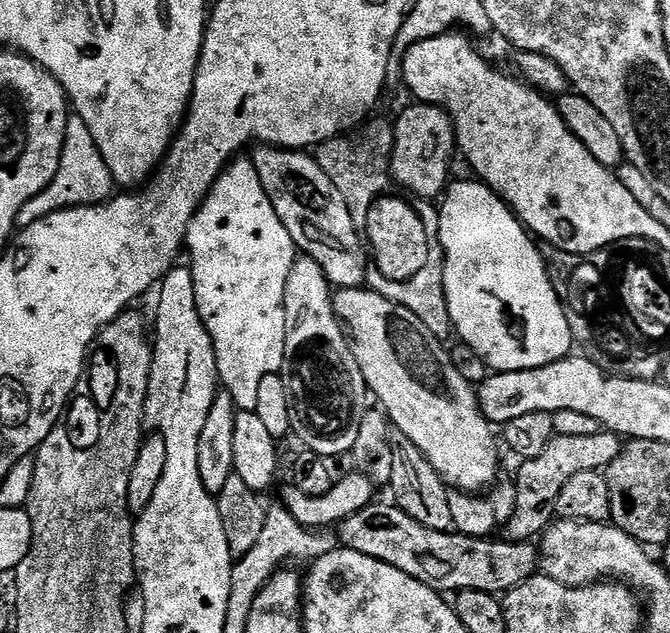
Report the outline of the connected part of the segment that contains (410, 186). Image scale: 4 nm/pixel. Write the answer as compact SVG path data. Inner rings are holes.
M412 102L412 105L394 120L391 179L397 180L405 188L405 193L422 200L435 201L450 183L448 171L452 168L452 155L455 157L457 152L456 128L447 112L443 108L437 108L435 104Z

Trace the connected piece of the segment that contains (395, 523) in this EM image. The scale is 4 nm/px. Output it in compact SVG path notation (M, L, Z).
M373 502L358 510L338 525L339 543L358 554L378 558L410 574L418 582L430 586L441 594L455 594L466 590L478 590L493 594L513 592L519 584L525 584L537 575L540 554L532 542L513 542L507 538L482 538L464 536L458 531L439 532L414 522L395 503Z

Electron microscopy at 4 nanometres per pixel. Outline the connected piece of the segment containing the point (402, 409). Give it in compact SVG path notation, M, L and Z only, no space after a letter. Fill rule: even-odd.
M368 286L339 289L333 295L332 305L336 311L336 317L340 319L341 325L346 329L347 335L350 337L352 353L358 362L358 370L362 370L362 378L368 383L369 393L374 397L375 403L376 400L380 403L377 405L388 416L392 427L402 430L402 434L406 434L406 438L410 438L410 442L414 442L414 446L418 446L418 450L428 459L430 466L434 466L434 470L444 479L449 489L475 494L491 489L501 475L501 473L499 474L501 445L498 443L497 429L484 417L484 412L480 408L480 397L477 389L470 382L466 382L466 378L462 378L462 374L458 374L458 366L454 366L451 351L447 347L444 349L443 342L431 332L433 329L430 324L422 322L422 318L418 318L418 314L410 314L410 310L406 310L406 306L402 306L382 294L373 292L371 287Z

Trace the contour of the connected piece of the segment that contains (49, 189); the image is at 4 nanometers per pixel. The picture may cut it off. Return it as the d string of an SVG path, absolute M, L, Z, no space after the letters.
M69 115L58 174L54 174L50 186L46 186L46 190L42 190L42 194L30 198L30 202L26 202L26 206L22 206L22 210L18 210L16 228L34 226L34 222L38 222L43 216L48 216L63 208L82 208L103 204L113 195L113 192L112 175L98 150L98 146L94 143L94 138L90 135L90 129L86 127L86 122L82 122L80 116Z

